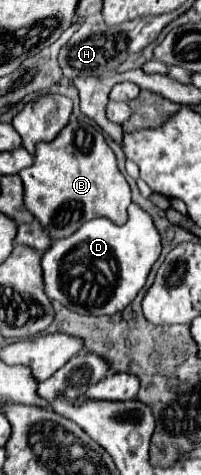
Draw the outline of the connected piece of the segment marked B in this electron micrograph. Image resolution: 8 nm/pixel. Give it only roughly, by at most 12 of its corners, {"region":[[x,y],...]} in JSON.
{"region":[[78,119],[20,173],[52,239],[126,223],[130,185]]}

